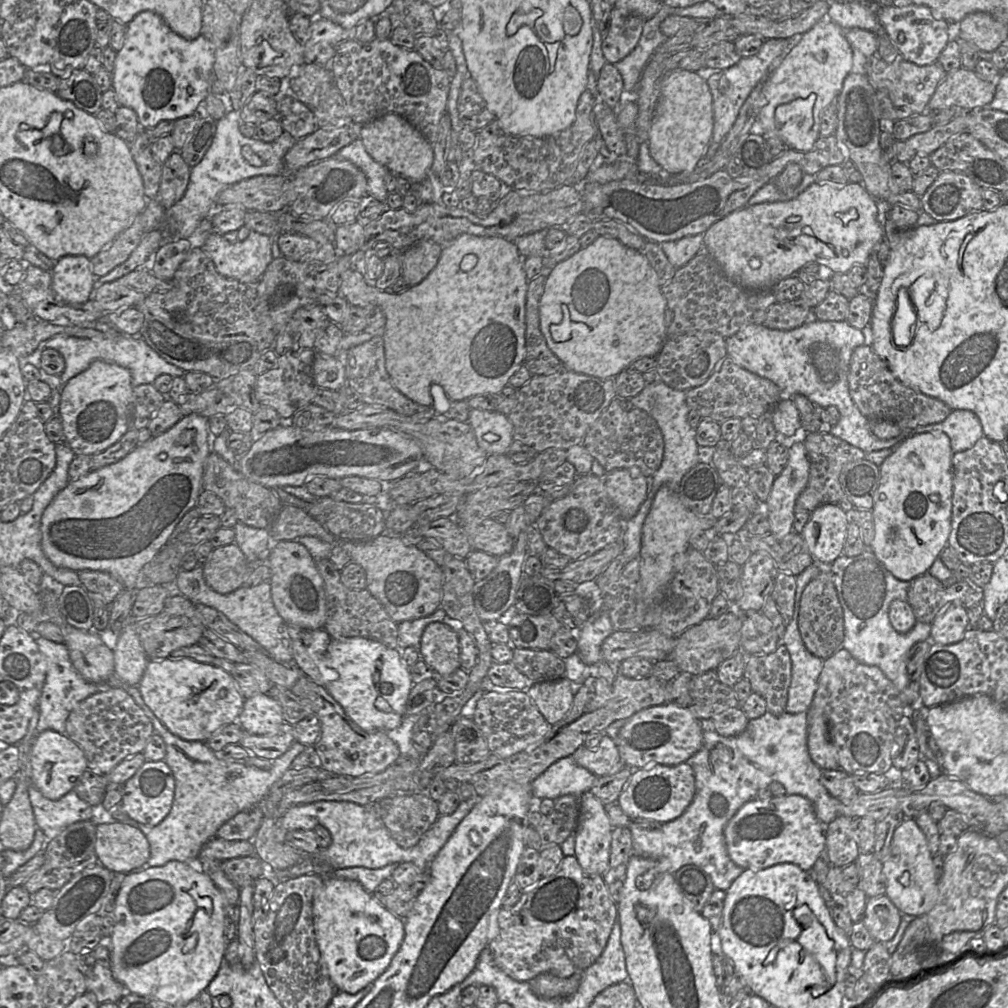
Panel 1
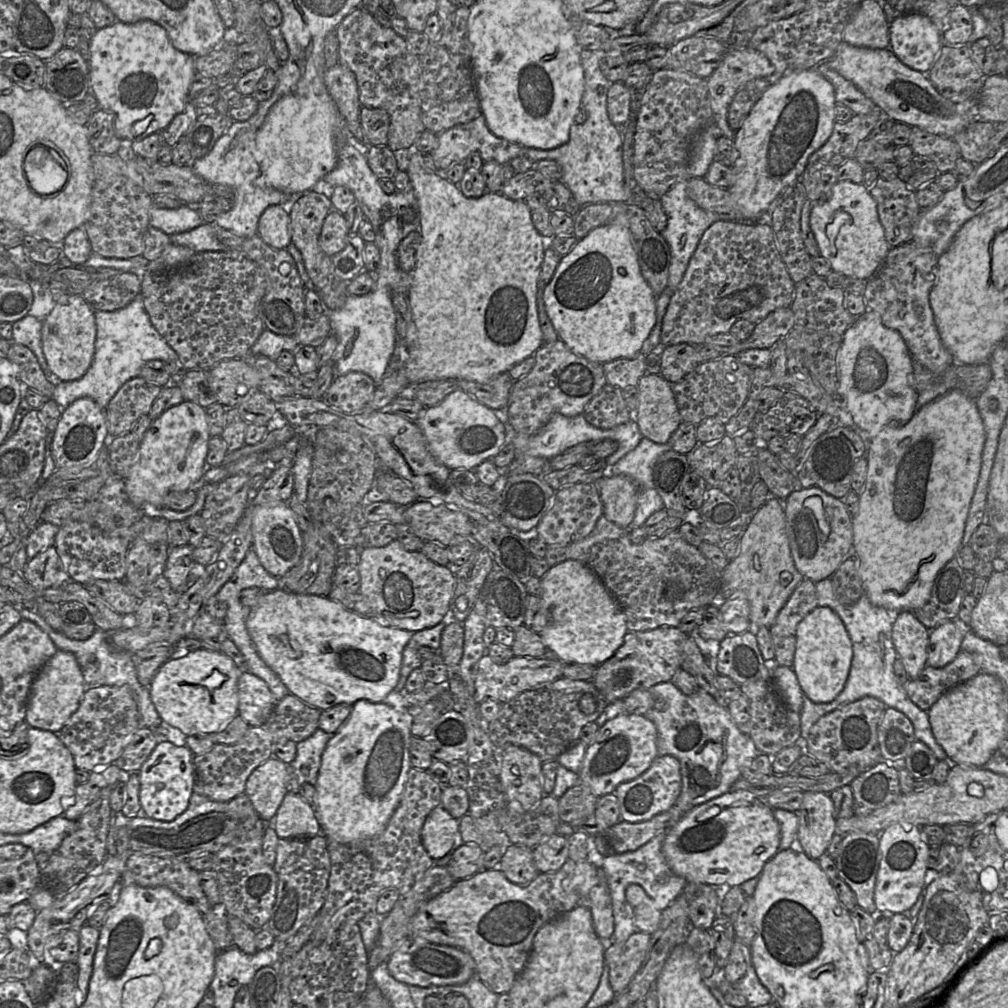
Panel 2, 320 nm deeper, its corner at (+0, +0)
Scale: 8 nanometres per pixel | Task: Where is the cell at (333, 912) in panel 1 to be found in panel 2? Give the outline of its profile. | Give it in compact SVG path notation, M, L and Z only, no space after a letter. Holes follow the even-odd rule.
M421 937L403 939L387 960L390 974L408 986L460 985L475 976L475 962L463 950L429 942Z

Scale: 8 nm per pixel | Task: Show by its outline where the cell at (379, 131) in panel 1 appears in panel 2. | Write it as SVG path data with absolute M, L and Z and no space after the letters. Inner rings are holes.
M411 151L411 152L394 152L397 158L398 162L398 170L406 171L410 180L410 183L412 184L412 189L414 190L415 196L418 200L419 204L419 210L420 210L420 233L422 235L422 242L418 250L418 260L416 263L415 269L411 272L412 273L412 284L411 288L408 292L408 299L409 299L409 306L411 311L411 319L408 324L408 330L407 330L407 349L409 352L409 357L404 366L400 369L395 370L393 373L391 373L390 376L383 376L381 382L376 387L373 398L367 405L367 407L364 410L373 410L373 411L380 411L381 408L386 406L387 404L391 403L393 400L395 400L399 395L401 397L405 398L414 398L413 397L413 385L421 382L426 381L434 381L434 380L467 380L467 381L474 381L478 383L487 383L489 382L494 376L508 372L509 369L511 369L514 365L518 364L525 358L534 355L535 352L543 345L543 334L540 327L539 319L538 319L538 311L537 311L537 304L536 304L536 293L538 288L538 280L541 273L541 265L544 257L544 251L547 247L547 241L539 234L539 232L536 230L536 228L533 225L532 222L532 216L531 216L531 210L529 206L526 204L525 200L511 200L501 193L491 193L489 191L486 191L481 197L478 198L468 198L463 195L461 190L459 189L459 186L457 184L453 184L448 179L443 178L441 176L438 176L431 170L425 170L422 167L422 155L426 153L419 153L417 151Z

